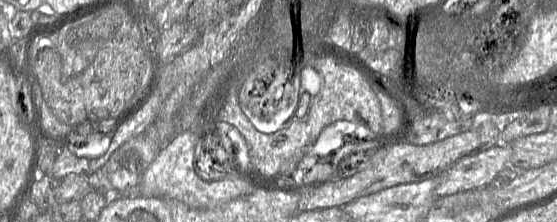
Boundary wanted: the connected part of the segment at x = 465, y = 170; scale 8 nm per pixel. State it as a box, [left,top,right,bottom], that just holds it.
[430,146,512,198]

